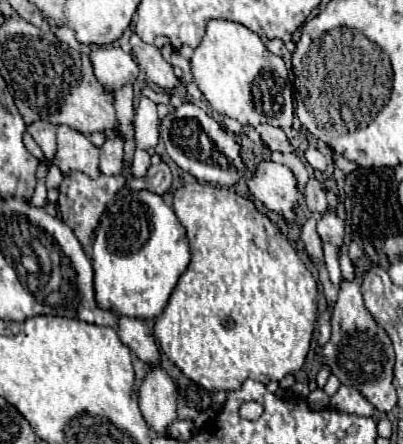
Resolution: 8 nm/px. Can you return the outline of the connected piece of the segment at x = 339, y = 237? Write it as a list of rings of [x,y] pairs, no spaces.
[[[328,210],[324,214],[324,218],[320,218],[320,222],[318,222],[318,234],[324,242],[340,246],[346,240],[344,220],[334,210]]]

